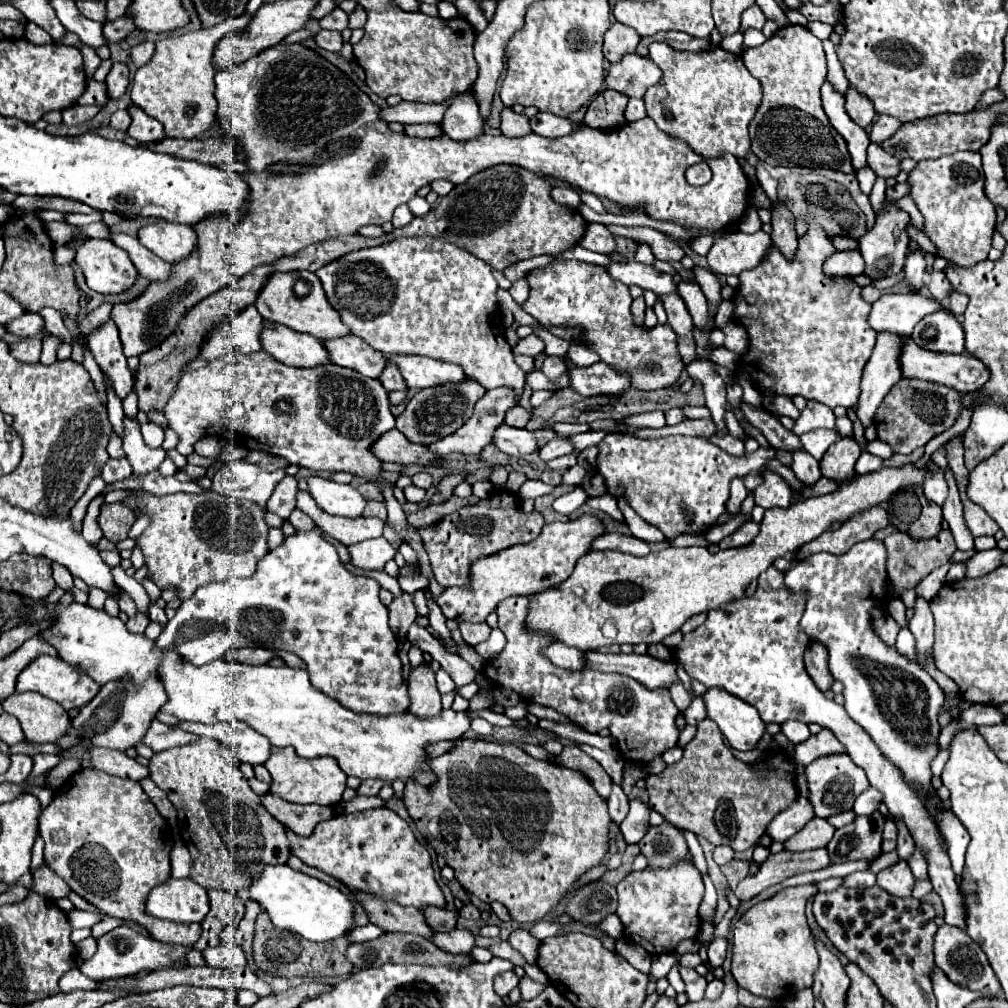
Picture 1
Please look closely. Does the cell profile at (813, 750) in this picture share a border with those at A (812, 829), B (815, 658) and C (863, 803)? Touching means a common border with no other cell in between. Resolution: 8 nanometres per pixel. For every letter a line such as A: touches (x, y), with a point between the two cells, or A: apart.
A: apart
B: apart
C: apart

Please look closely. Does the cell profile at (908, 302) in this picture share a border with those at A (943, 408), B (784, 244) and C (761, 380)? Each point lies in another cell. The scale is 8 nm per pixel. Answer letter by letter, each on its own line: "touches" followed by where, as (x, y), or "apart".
A: apart
B: apart
C: touches (868, 323)

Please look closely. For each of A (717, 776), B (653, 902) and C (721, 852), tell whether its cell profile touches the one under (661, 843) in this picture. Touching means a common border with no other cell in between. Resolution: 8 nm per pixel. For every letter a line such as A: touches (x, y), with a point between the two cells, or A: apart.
A: touches (672, 824)
B: touches (668, 865)
C: apart

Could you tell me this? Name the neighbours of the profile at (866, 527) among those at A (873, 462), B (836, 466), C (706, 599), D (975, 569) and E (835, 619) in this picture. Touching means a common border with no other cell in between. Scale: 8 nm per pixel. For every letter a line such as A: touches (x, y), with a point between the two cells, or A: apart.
A: apart
B: apart
C: touches (864, 511)
D: apart
E: touches (836, 553)

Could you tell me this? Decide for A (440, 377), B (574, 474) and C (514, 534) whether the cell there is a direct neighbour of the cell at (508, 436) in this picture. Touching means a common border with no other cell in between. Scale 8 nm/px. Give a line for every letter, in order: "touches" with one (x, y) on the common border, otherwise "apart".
A: apart
B: apart
C: apart

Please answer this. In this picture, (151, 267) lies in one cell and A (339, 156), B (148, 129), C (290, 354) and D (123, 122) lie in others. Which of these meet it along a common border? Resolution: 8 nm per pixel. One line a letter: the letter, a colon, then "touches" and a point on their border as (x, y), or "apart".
A: touches (164, 279)
B: apart
C: apart
D: apart

